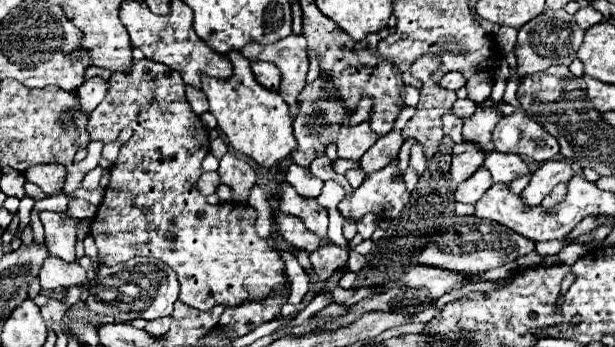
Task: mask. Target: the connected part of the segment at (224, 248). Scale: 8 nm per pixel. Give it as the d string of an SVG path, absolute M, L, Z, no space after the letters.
M139 60L133 64L133 70L129 74L111 74L111 78L107 80L109 82L109 90L107 90L107 96L105 100L89 114L89 122L87 122L87 132L89 136L93 136L93 140L101 140L101 142L115 142L119 132L125 128L125 126L131 126L133 130L133 136L129 142L125 142L119 150L119 156L117 160L113 162L113 168L111 168L111 182L105 190L105 198L99 206L99 212L95 214L93 222L91 222L91 236L97 244L97 254L99 254L99 260L105 264L105 266L113 266L113 264L119 264L119 262L127 262L129 258L135 258L135 256L151 256L151 258L159 258L163 260L175 274L177 274L177 280L181 284L181 292L179 292L179 300L191 308L197 308L197 310L211 310L213 306L221 304L221 306L239 306L239 304L245 304L245 302L259 302L275 292L283 292L285 290L285 282L287 282L287 276L285 276L285 262L281 260L279 252L275 248L271 248L267 244L267 240L263 240L257 232L255 232L255 226L253 226L253 218L249 220L247 218L247 210L249 206L243 206L243 204L217 204L217 206L211 206L205 202L205 196L199 194L197 190L197 178L201 174L201 160L207 156L209 152L209 136L207 136L207 128L203 126L201 118L197 114L193 114L187 98L185 98L185 82L181 78L179 72L171 70L169 66L165 64L155 64L153 60Z

